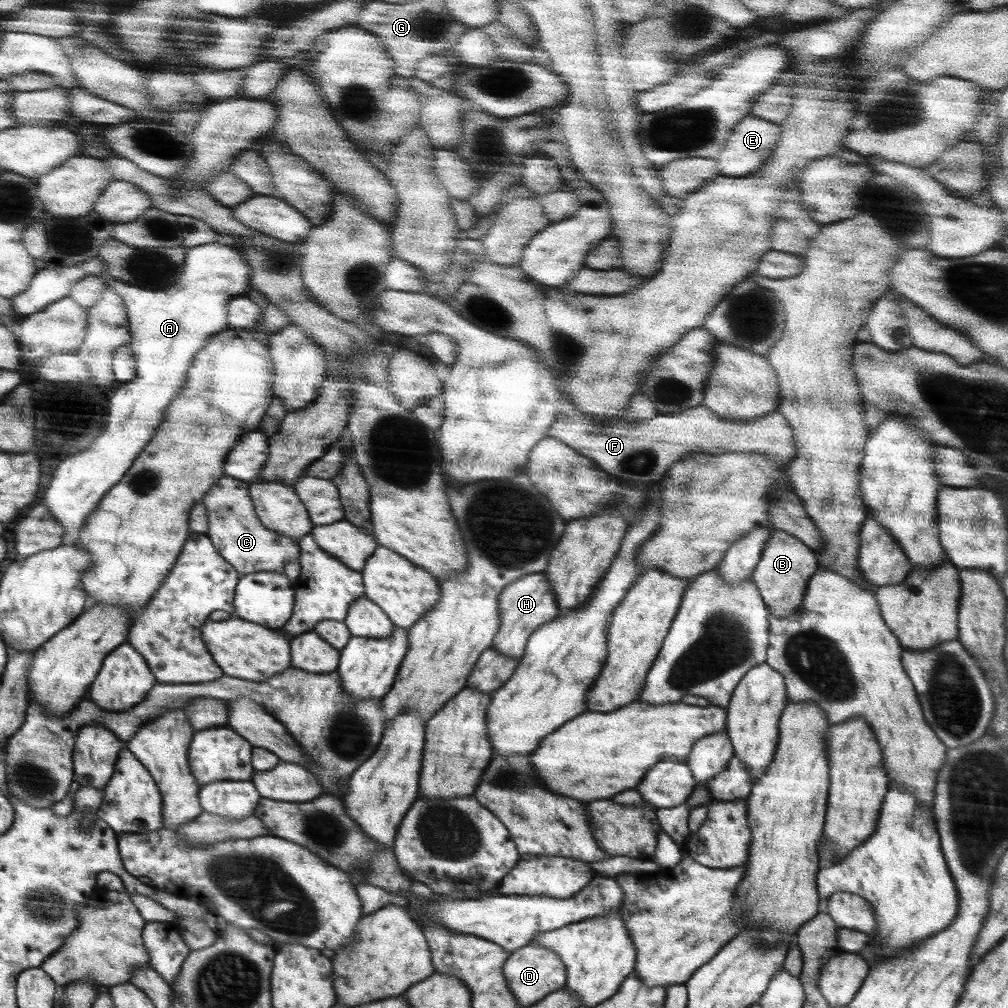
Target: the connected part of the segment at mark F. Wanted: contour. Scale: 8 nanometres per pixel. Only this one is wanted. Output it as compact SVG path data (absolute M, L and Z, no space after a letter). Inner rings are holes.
M698 405L689 410L677 414L657 414L656 417L646 420L627 420L624 417L606 418L606 421L598 421L590 415L568 411L561 415L555 424L548 430L547 436L558 438L567 443L572 449L577 449L578 454L594 458L594 461L603 468L608 476L614 476L616 486L620 484L622 490L636 490L644 494L644 502L647 492L656 486L667 474L667 470L676 462L680 461L686 454L720 454L727 453L732 456L748 453L762 453L772 458L776 463L791 464L796 456L798 440L791 424L777 411L766 414L764 417L752 419L751 421L733 421L732 419L721 419L710 407Z

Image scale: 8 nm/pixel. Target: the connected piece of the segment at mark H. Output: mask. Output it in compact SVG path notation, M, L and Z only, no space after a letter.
M532 573L520 577L508 585L499 597L501 608L501 628L493 642L491 649L508 655L512 659L519 660L526 653L527 643L535 630L548 622L552 622L560 612L560 604L556 601L556 594L552 593L552 585L548 581L548 575Z

